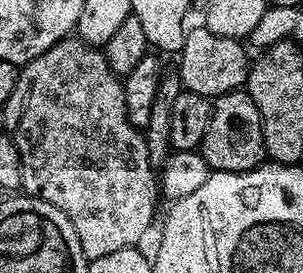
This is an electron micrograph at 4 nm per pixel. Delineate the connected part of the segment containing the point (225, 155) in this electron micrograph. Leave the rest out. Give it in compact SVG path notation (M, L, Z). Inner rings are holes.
M241 88L232 90L229 94L221 94L212 102L210 124L206 124L206 136L200 141L198 151L212 170L255 170L265 161L260 113L247 89Z

